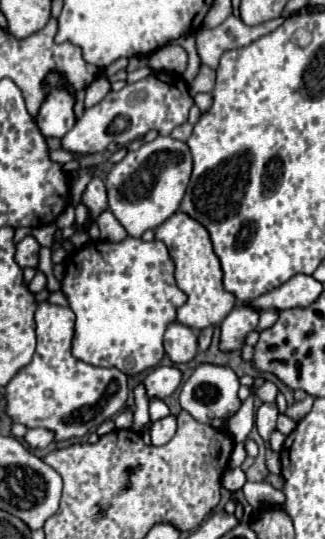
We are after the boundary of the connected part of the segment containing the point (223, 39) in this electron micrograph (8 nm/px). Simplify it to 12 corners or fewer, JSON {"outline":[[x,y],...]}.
{"outline":[[229,16],[197,32],[201,62],[215,70],[225,50],[247,46],[287,18],[245,26]]}

